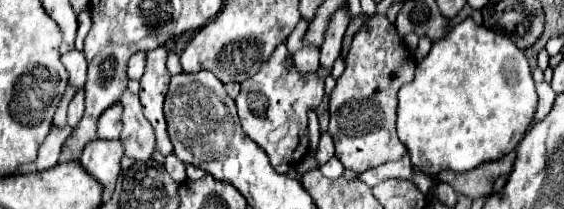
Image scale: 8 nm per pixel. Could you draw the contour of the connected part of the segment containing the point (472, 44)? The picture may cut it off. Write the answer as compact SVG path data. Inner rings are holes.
M466 18L454 26L442 42L432 44L430 54L416 66L416 78L408 86L400 88L398 136L408 148L412 166L420 168L424 174L434 176L442 170L468 172L484 162L498 160L516 148L528 132L536 100L534 80L524 52L502 34L478 26L472 18Z

